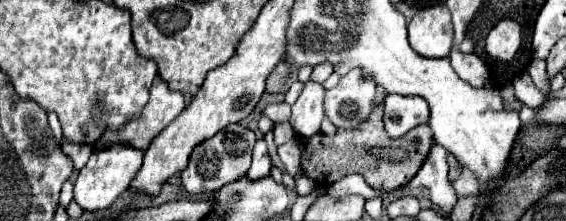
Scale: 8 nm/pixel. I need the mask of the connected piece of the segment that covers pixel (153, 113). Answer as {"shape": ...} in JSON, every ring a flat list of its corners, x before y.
{"shape":[[157,78,157,82,153,82,151,98,145,104,141,118,131,120,125,128,121,128,121,132,109,132,106,142,101,137,93,151,115,142,115,144,131,146,139,152,147,152,151,140,163,128,167,128,183,112,183,108,185,108,183,96,179,92,171,92,167,84,161,78]]}

